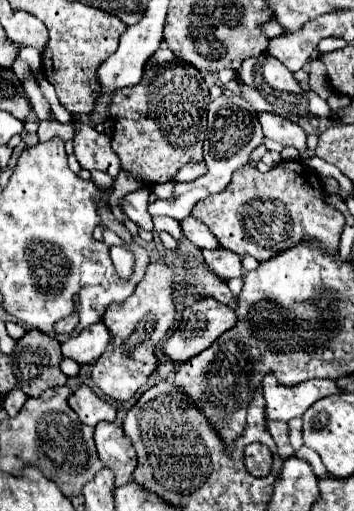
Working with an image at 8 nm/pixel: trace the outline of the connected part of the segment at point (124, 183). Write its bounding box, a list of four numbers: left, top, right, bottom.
[110,170,142,222]

